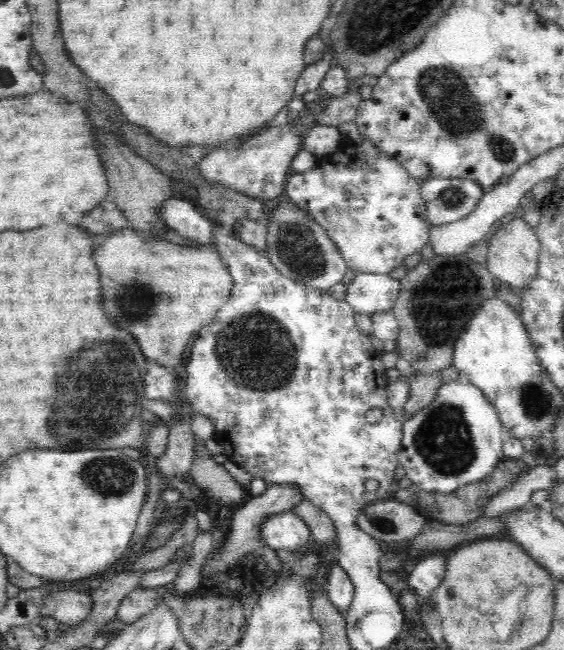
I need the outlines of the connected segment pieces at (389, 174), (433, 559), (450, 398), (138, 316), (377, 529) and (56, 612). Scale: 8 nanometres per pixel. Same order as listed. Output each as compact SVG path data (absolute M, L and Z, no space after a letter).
M363 136L360 142L352 141L352 144L342 146L331 155L322 157L322 161L318 164L318 166L302 173L292 173L292 176L286 179L284 195L285 198L293 204L296 204L298 208L306 211L307 214L309 214L318 224L320 224L320 226L327 232L327 235L332 239L332 242L336 244L340 254L343 256L343 259L346 261L346 264L351 270L356 273L388 275L388 273L392 272L394 268L398 268L398 266L403 264L404 258L410 256L411 254L420 253L422 248L424 248L424 246L426 246L429 242L431 224L427 219L425 202L420 195L420 187L420 181L410 176L410 173L400 164L399 160L396 160L395 157L378 148L376 144L374 144L374 141Z
M442 552L439 556L424 557L407 575L409 586L419 599L428 598L444 580L447 556L446 552Z
M454 380L442 384L437 398L418 413L405 418L402 440L398 453L398 465L403 477L426 492L448 494L460 486L483 480L504 459L505 430L494 405L467 380Z
M124 229L111 232L104 242L98 243L94 249L94 262L100 270L100 284L102 284L102 298L104 298L104 314L112 320L112 324L116 324L116 328L126 330L128 335L134 337L136 344L140 345L140 351L144 354L144 359L150 364L161 365L167 369L177 370L182 369L182 358L184 358L184 350L187 349L189 340L208 324L216 316L216 313L222 308L222 305L230 298L233 287L233 276L229 273L227 265L223 262L218 251L213 247L202 246L184 246L182 244L174 244L162 239L144 239L136 229Z
M394 499L374 501L366 505L355 523L372 538L390 544L404 543L418 536L426 520L412 505Z
M61 589L51 591L44 602L44 609L38 614L38 617L42 615L54 617L64 627L69 628L84 622L90 616L92 608L93 600L90 595L72 589Z

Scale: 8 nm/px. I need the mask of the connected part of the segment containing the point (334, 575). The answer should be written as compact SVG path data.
M330 565L327 573L325 592L327 593L328 600L332 602L334 607L338 607L345 616L352 605L355 593L354 585L346 571L338 565Z

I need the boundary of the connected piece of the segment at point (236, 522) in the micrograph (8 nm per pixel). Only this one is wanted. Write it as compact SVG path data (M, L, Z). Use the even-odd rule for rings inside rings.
M268 484L265 491L262 494L250 496L242 504L235 508L229 518L231 522L229 533L227 534L227 541L222 548L218 548L218 551L210 552L210 555L204 561L202 566L201 574L210 575L216 572L224 572L230 567L235 567L248 553L257 552L260 557L265 560L268 567L271 568L272 572L280 574L281 561L276 554L275 550L264 546L261 543L260 538L260 525L270 516L278 513L291 511L303 499L300 489L296 485L290 484Z

